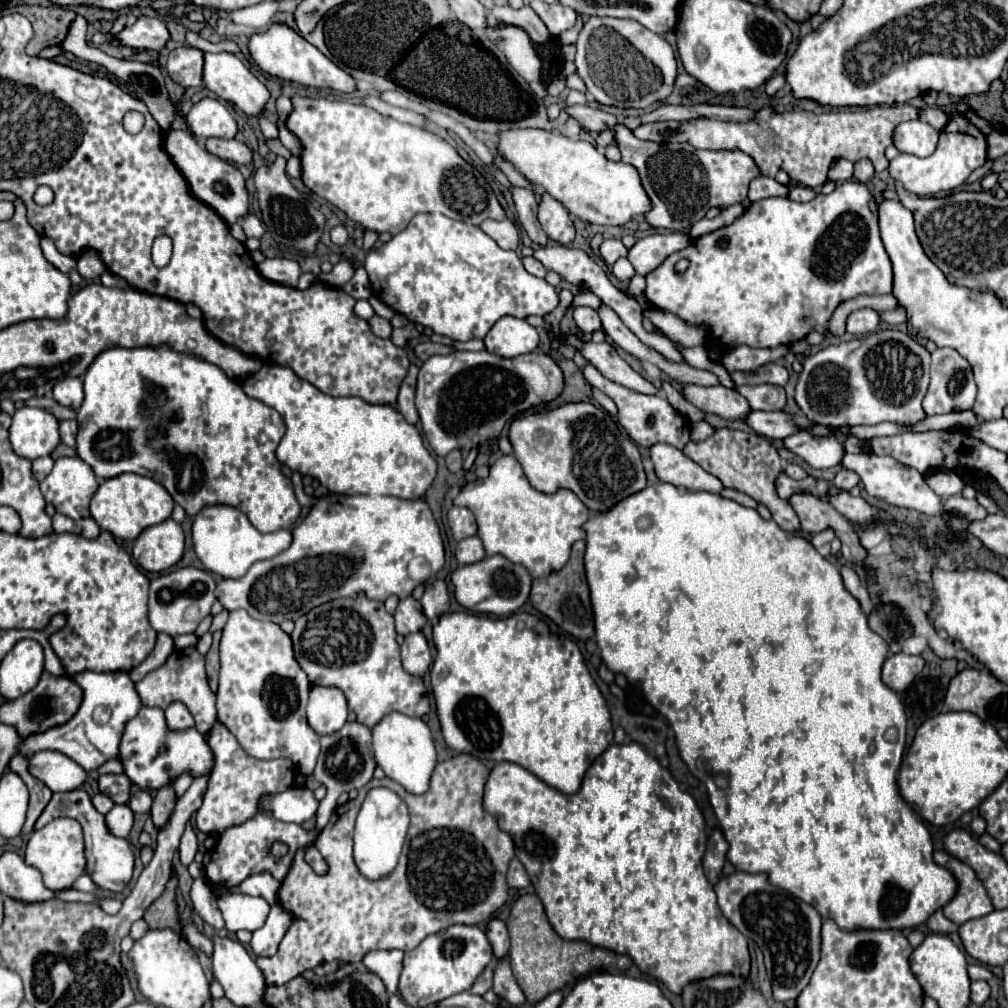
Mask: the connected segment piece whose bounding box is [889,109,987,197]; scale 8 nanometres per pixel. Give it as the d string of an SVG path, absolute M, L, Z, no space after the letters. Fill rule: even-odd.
M949 111L949 123L941 129L939 143L933 155L929 157L915 157L915 155L897 155L889 163L889 175L895 181L901 181L903 187L919 197L933 197L943 191L953 191L955 187L963 185L971 169L977 169L987 159L987 141L985 135L959 111Z

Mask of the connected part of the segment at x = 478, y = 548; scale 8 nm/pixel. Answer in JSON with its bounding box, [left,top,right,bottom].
[455,537,485,565]

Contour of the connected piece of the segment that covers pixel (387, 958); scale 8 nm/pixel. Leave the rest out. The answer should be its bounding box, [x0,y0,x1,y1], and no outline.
[363,951,403,995]

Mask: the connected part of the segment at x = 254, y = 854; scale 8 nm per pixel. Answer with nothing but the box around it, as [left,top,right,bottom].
[205,811,319,887]

